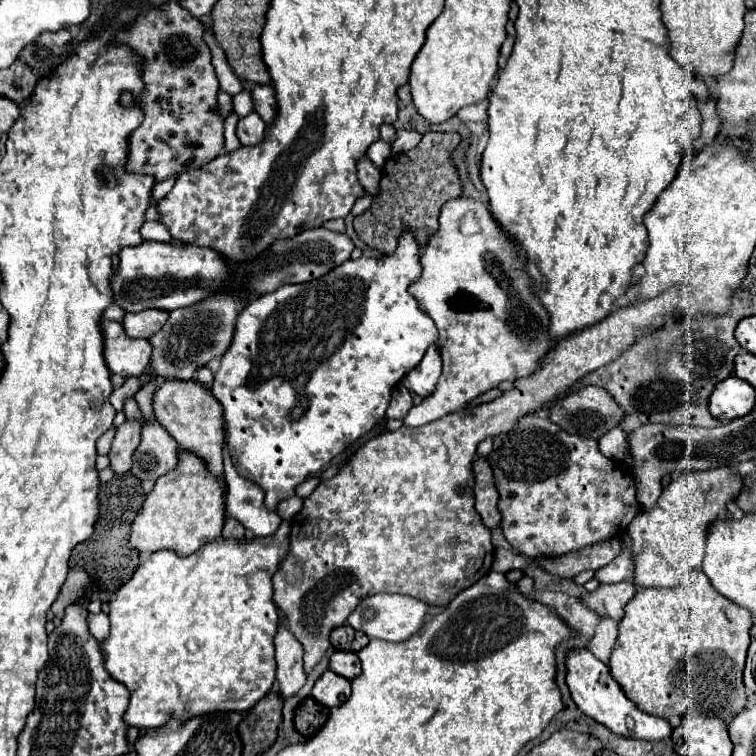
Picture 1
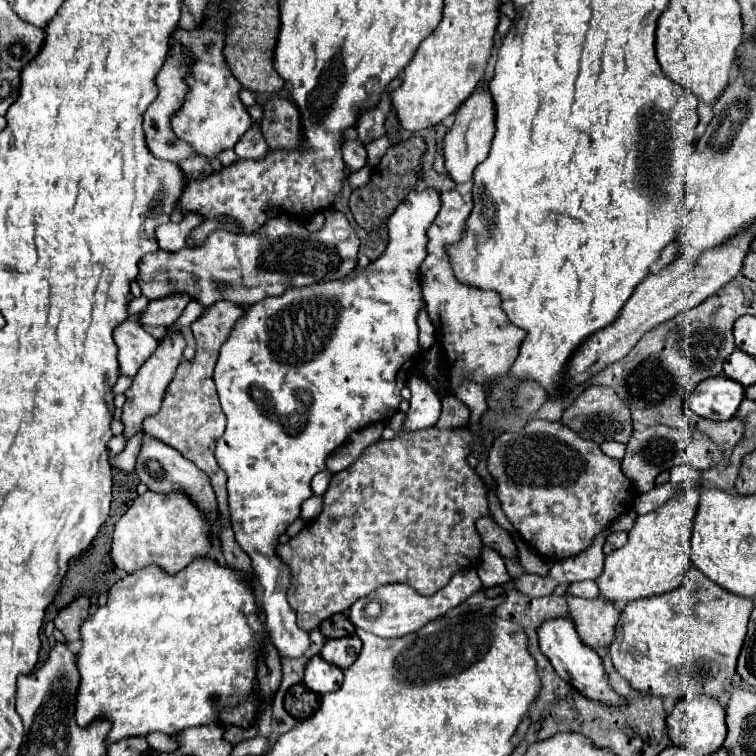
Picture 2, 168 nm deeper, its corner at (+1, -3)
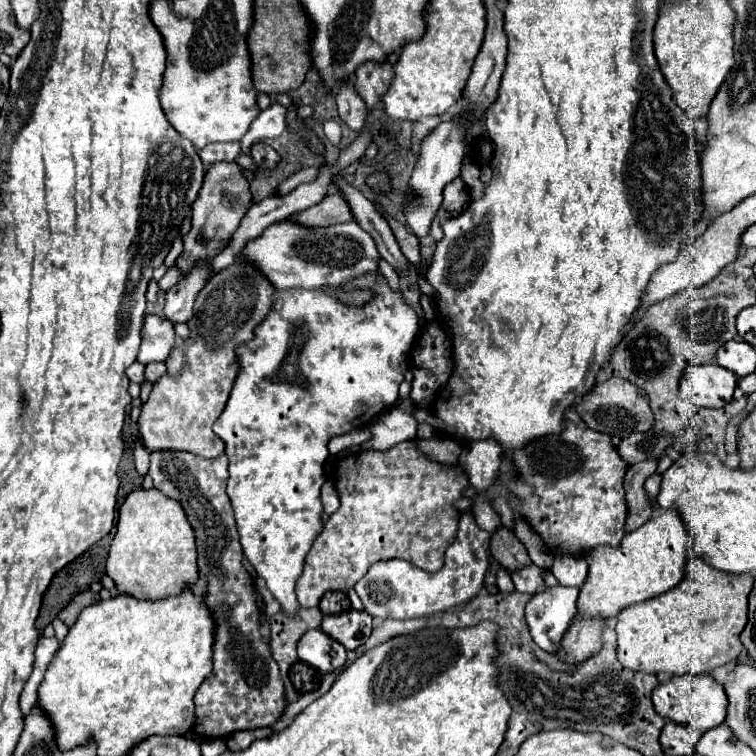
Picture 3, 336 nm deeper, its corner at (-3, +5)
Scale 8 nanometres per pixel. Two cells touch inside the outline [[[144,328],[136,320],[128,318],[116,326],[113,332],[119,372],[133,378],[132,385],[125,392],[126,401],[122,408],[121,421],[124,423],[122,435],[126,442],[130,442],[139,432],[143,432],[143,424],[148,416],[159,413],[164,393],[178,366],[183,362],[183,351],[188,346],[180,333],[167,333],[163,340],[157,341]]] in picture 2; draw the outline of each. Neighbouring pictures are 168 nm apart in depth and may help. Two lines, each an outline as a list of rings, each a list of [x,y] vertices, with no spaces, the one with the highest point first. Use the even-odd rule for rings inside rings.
[[[130,318],[114,328],[119,372],[122,375],[133,378],[159,345],[160,341],[154,339],[144,328]]]
[[[167,333],[159,342],[156,351],[134,375],[132,385],[125,392],[126,401],[122,408],[121,421],[124,423],[122,435],[126,442],[130,442],[139,432],[143,432],[143,424],[148,416],[159,413],[164,393],[176,374],[178,366],[183,362],[183,351],[187,346],[182,334]]]

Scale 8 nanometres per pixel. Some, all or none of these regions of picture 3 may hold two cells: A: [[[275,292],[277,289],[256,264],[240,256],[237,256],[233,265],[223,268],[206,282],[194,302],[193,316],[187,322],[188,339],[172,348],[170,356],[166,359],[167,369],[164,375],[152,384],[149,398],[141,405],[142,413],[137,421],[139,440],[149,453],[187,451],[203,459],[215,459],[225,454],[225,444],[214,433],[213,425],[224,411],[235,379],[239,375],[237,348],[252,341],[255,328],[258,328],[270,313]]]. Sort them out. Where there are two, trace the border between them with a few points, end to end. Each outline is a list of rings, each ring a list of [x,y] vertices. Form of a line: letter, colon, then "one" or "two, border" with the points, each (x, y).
A: one

